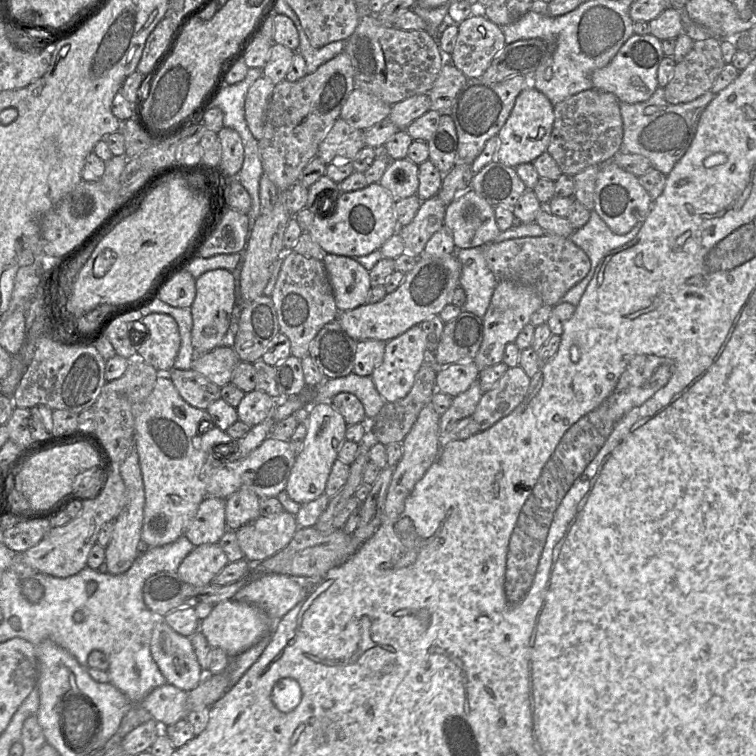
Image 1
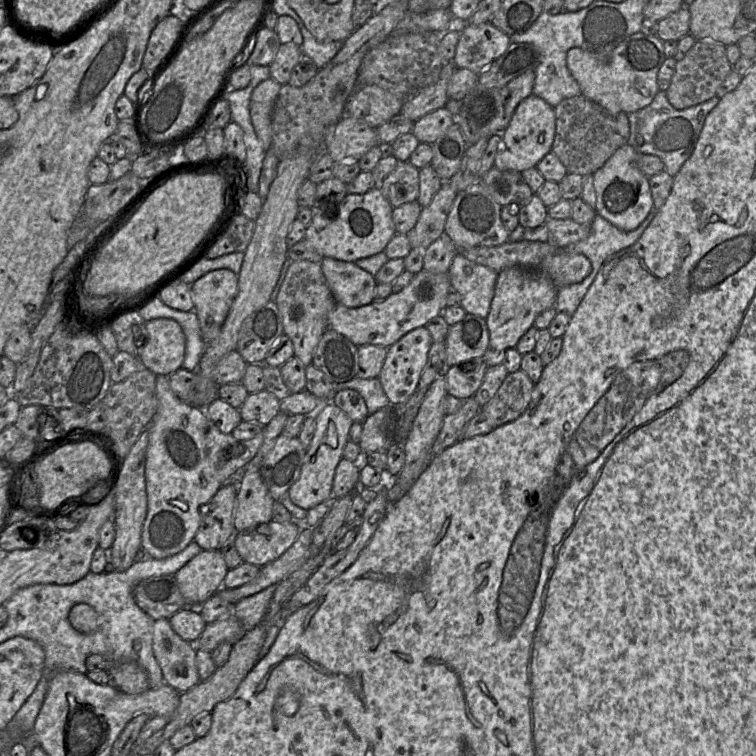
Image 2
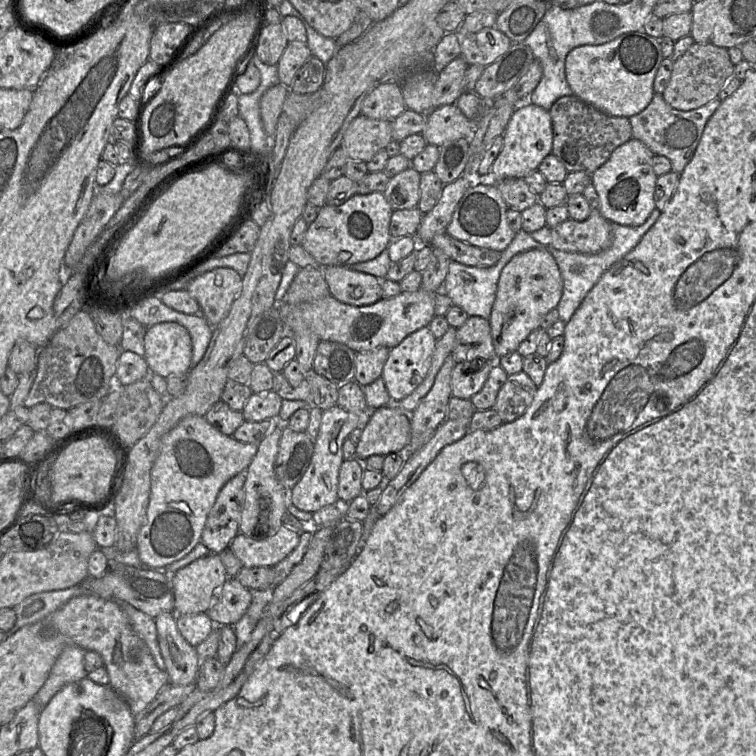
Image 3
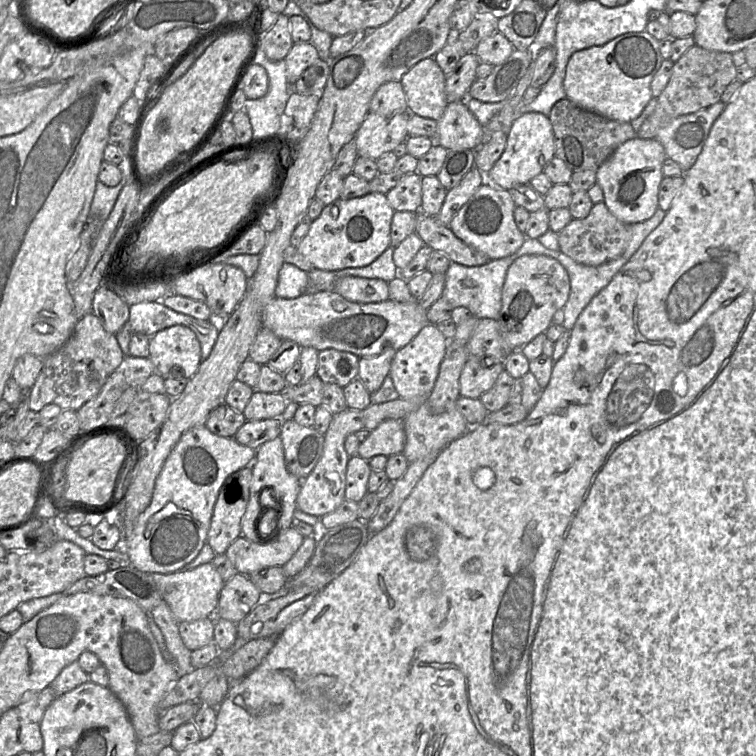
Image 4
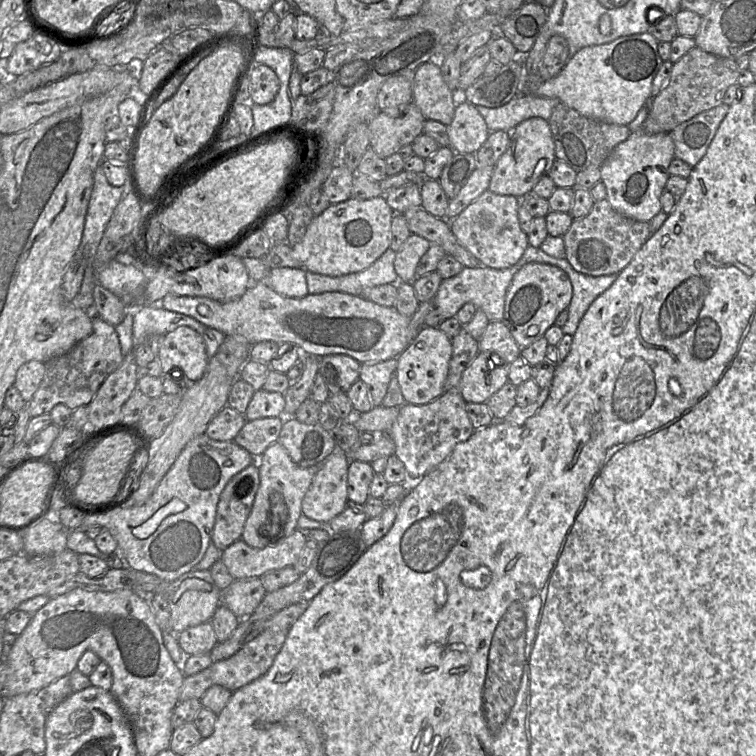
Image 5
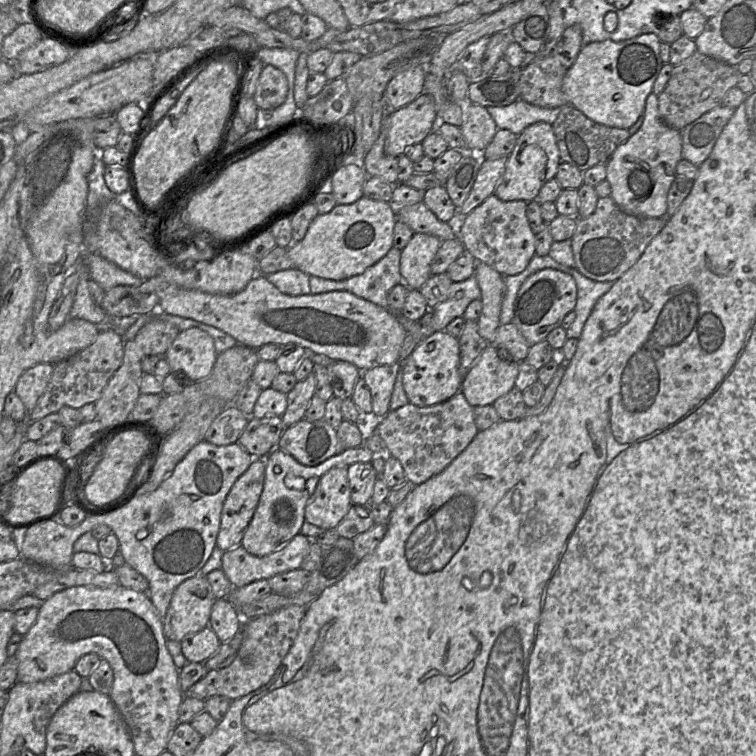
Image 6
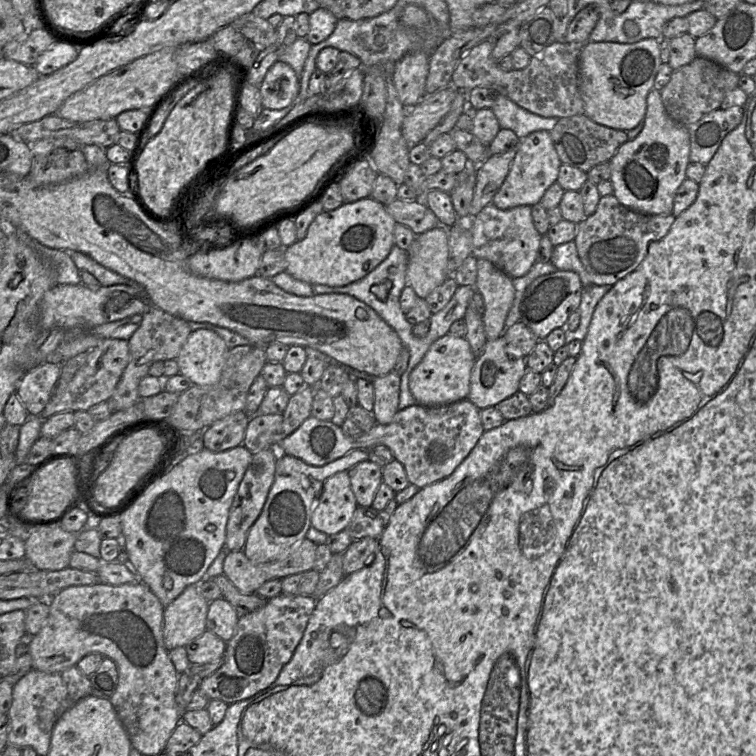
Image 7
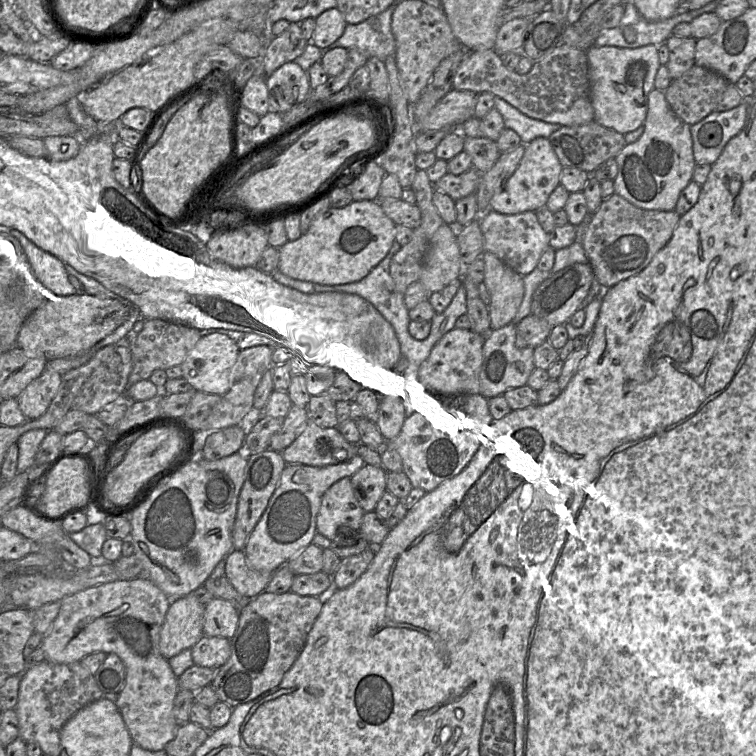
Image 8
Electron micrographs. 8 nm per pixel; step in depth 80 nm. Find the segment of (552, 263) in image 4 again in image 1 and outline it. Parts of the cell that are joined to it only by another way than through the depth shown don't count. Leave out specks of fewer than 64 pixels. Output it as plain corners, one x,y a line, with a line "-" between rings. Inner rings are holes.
508,280
497,282
488,309
482,318
483,339
473,359
479,371
502,362
506,345
515,343
521,330
530,323
532,314
543,305
543,300
534,287

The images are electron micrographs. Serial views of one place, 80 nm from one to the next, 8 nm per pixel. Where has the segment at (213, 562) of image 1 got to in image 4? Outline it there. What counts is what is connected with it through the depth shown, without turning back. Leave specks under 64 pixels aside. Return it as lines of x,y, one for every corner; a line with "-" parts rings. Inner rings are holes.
212,562
199,565
189,571
150,574
161,593
162,599
170,607
172,614
179,623
214,617
218,607
219,595
225,582

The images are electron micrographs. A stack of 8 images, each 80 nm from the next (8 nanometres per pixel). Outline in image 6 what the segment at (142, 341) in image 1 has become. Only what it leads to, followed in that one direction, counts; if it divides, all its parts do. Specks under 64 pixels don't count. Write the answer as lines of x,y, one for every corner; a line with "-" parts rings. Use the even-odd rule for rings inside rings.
193,327
178,333
164,358
173,374
184,374
190,382
198,382
211,374
217,356
212,337

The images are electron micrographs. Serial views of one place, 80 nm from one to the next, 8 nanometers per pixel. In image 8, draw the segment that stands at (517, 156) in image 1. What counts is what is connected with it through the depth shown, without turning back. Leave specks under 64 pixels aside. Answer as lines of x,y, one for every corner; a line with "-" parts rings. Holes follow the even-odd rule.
537,137
525,145
525,152
518,168
490,201
490,209
501,214
535,212
546,205
553,190
560,185
562,165
548,138

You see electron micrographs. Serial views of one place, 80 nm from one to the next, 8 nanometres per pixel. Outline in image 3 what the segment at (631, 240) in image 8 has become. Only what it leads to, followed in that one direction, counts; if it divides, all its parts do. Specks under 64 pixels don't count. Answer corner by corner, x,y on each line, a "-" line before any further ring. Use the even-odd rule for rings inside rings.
592,209
584,221
569,218
551,228
551,246
564,252
597,254
613,242
611,224
598,209

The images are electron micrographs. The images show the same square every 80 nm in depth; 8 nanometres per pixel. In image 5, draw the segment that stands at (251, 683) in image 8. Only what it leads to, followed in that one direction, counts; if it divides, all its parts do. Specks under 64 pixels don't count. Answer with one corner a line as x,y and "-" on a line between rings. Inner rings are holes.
272,626
271,628
260,633
253,640
246,643
231,657
224,660
215,661
210,667
197,674
184,676
179,694
179,701
201,699
205,691
213,685
220,685
233,692
263,676
270,669
276,655
281,650
286,640
288,631
289,628

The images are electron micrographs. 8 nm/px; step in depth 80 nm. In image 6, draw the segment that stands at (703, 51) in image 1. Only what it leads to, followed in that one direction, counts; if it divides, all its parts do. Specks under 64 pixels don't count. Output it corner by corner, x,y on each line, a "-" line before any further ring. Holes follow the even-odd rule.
696,50
690,57
674,66
668,83
658,95
658,110
662,121
680,131
704,113
723,106
725,95
731,88
737,86
741,75
737,66

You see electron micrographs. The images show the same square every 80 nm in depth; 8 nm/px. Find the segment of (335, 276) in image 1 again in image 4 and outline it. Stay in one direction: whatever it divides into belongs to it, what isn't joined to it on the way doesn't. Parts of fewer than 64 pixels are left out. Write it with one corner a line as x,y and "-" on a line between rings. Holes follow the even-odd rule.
347,276
339,278
334,292
356,303
375,303
389,300
388,282
376,278

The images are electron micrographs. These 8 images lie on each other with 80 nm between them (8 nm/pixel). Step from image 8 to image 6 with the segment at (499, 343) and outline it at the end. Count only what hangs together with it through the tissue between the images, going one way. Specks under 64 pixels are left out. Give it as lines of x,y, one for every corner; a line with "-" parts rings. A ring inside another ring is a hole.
488,344
478,360
464,375
461,391
472,406
491,405
499,397
515,387
515,380
519,371
519,362
506,362
498,356
497,348

